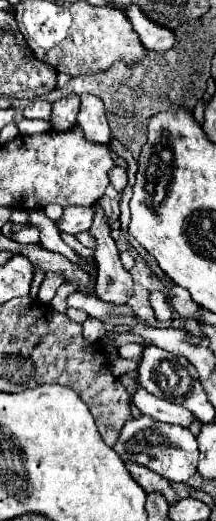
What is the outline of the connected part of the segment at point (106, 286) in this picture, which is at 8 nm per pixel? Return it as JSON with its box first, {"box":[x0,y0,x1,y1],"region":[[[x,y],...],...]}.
{"box":[91,205,133,305],"region":[[[97,205],[95,223],[91,227],[91,233],[97,239],[97,297],[123,305],[133,297],[133,277],[127,269],[123,269],[119,261],[119,249],[109,231],[111,229],[105,225],[105,213]]]}

